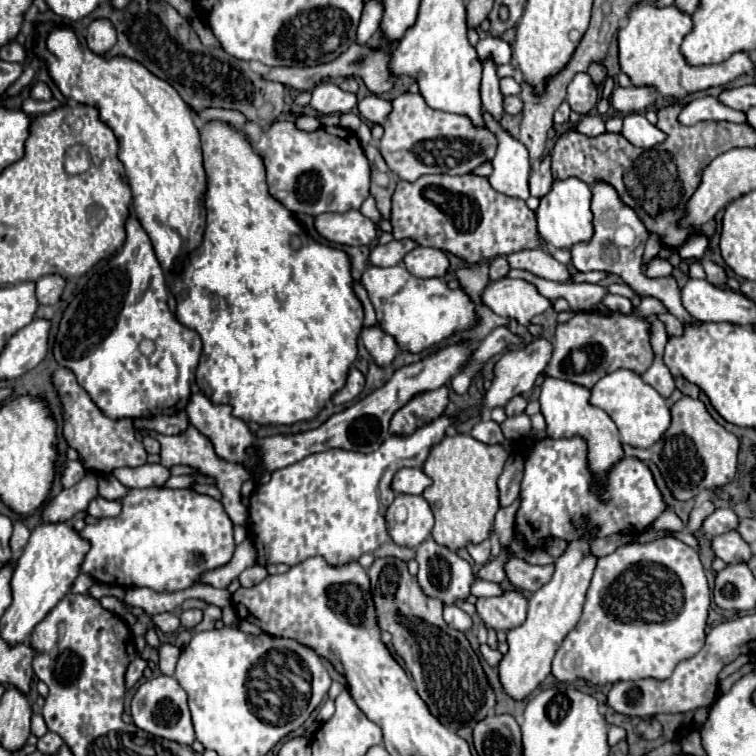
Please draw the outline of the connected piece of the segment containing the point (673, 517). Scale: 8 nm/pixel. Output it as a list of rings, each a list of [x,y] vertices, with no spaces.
[[[668,509],[668,511],[664,511],[658,519],[656,519],[656,523],[650,527],[650,529],[670,529],[670,531],[682,531],[684,529],[684,523],[682,523],[682,519],[672,511],[672,509]]]

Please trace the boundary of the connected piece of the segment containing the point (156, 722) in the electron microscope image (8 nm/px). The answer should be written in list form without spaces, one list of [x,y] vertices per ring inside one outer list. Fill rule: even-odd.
[[[154,677],[140,685],[132,699],[132,719],[134,725],[140,727],[142,731],[162,737],[168,741],[176,741],[180,745],[192,745],[194,743],[194,729],[192,729],[192,719],[188,711],[188,701],[186,701],[186,691],[178,685],[174,677]]]

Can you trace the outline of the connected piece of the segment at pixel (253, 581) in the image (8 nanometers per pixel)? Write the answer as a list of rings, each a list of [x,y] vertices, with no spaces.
[[[254,565],[254,567],[248,567],[246,571],[242,571],[240,573],[240,583],[242,583],[242,587],[254,587],[254,585],[258,585],[260,581],[264,581],[266,579],[266,569],[264,567],[260,567],[260,565]]]

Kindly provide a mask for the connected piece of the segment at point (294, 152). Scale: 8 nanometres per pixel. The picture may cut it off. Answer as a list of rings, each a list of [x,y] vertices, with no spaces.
[[[276,121],[270,129],[262,131],[262,135],[260,135],[260,139],[258,139],[258,143],[256,143],[254,149],[256,149],[256,153],[258,153],[258,155],[262,157],[262,161],[264,161],[270,195],[272,195],[274,199],[278,199],[278,201],[280,201],[288,211],[292,211],[292,213],[306,213],[306,215],[312,215],[312,217],[322,215],[322,213],[326,213],[326,211],[330,211],[330,213],[344,213],[344,211],[350,211],[350,209],[360,209],[360,205],[364,203],[364,199],[370,195],[370,193],[368,193],[368,187],[370,187],[370,165],[368,165],[368,159],[366,159],[366,155],[364,155],[364,151],[362,151],[362,145],[360,145],[356,133],[350,131],[350,129],[344,129],[344,127],[320,127],[320,129],[308,133],[308,131],[296,129],[292,121]]]

